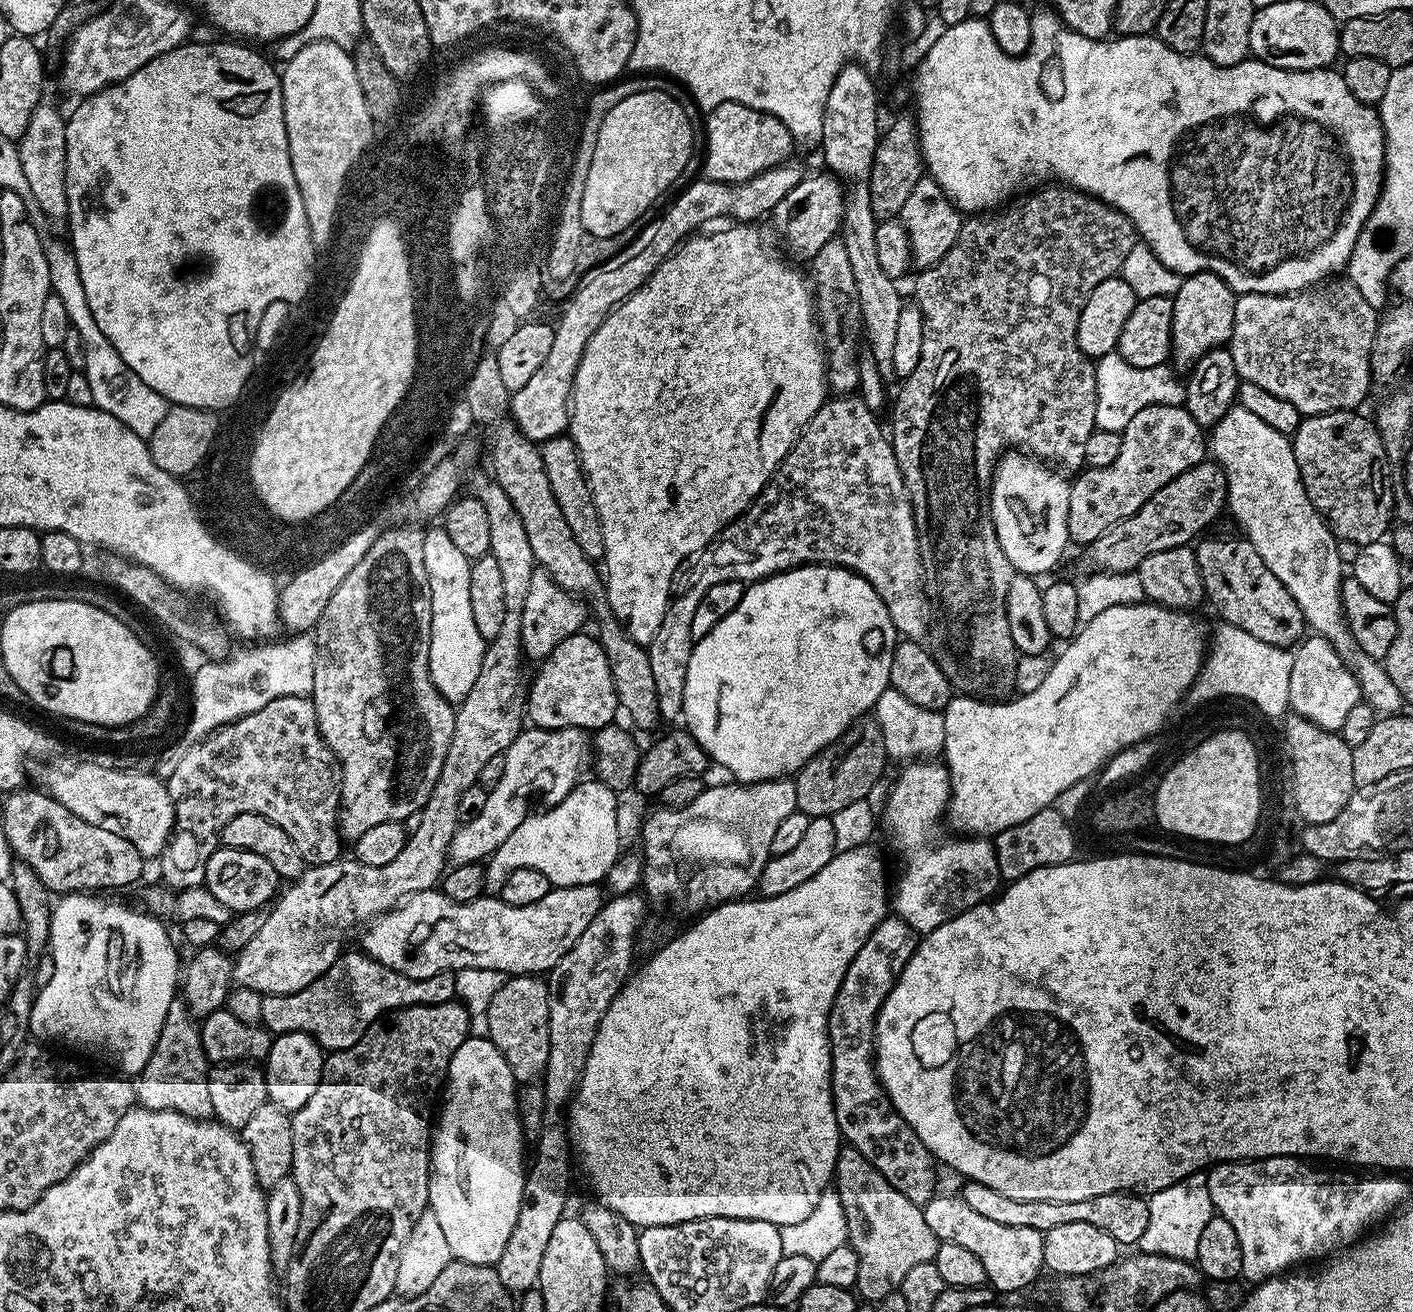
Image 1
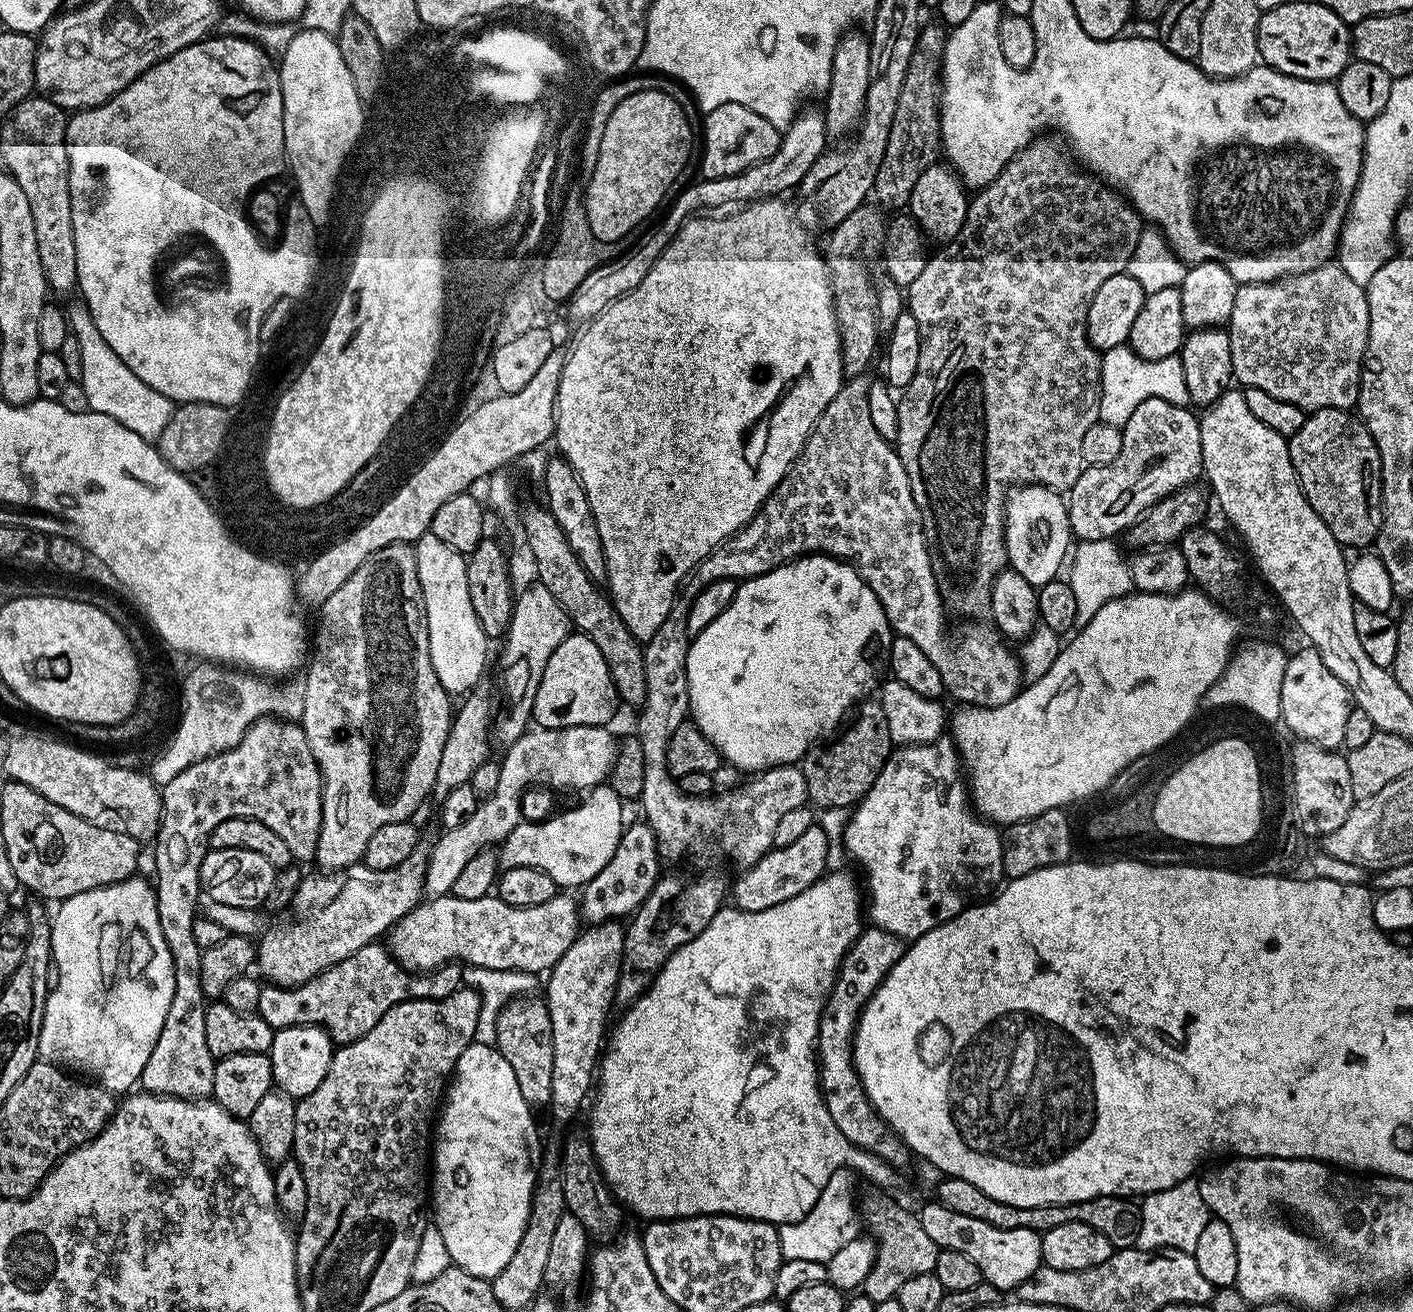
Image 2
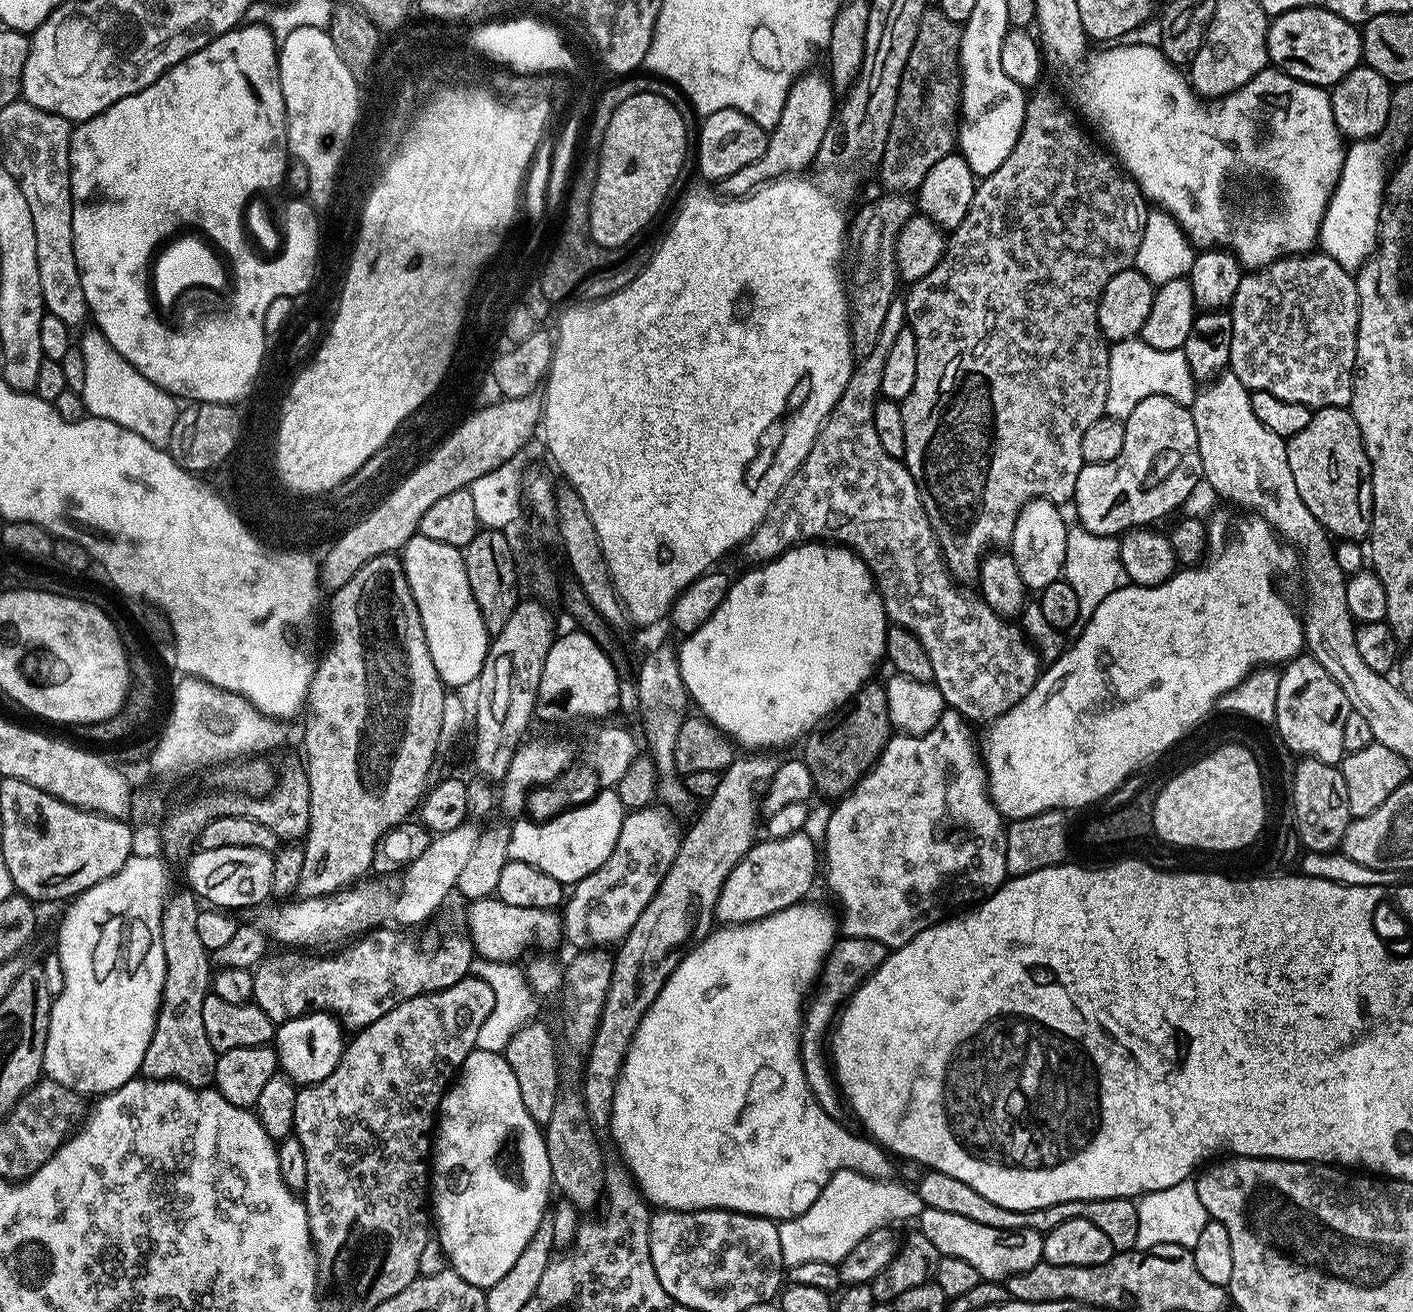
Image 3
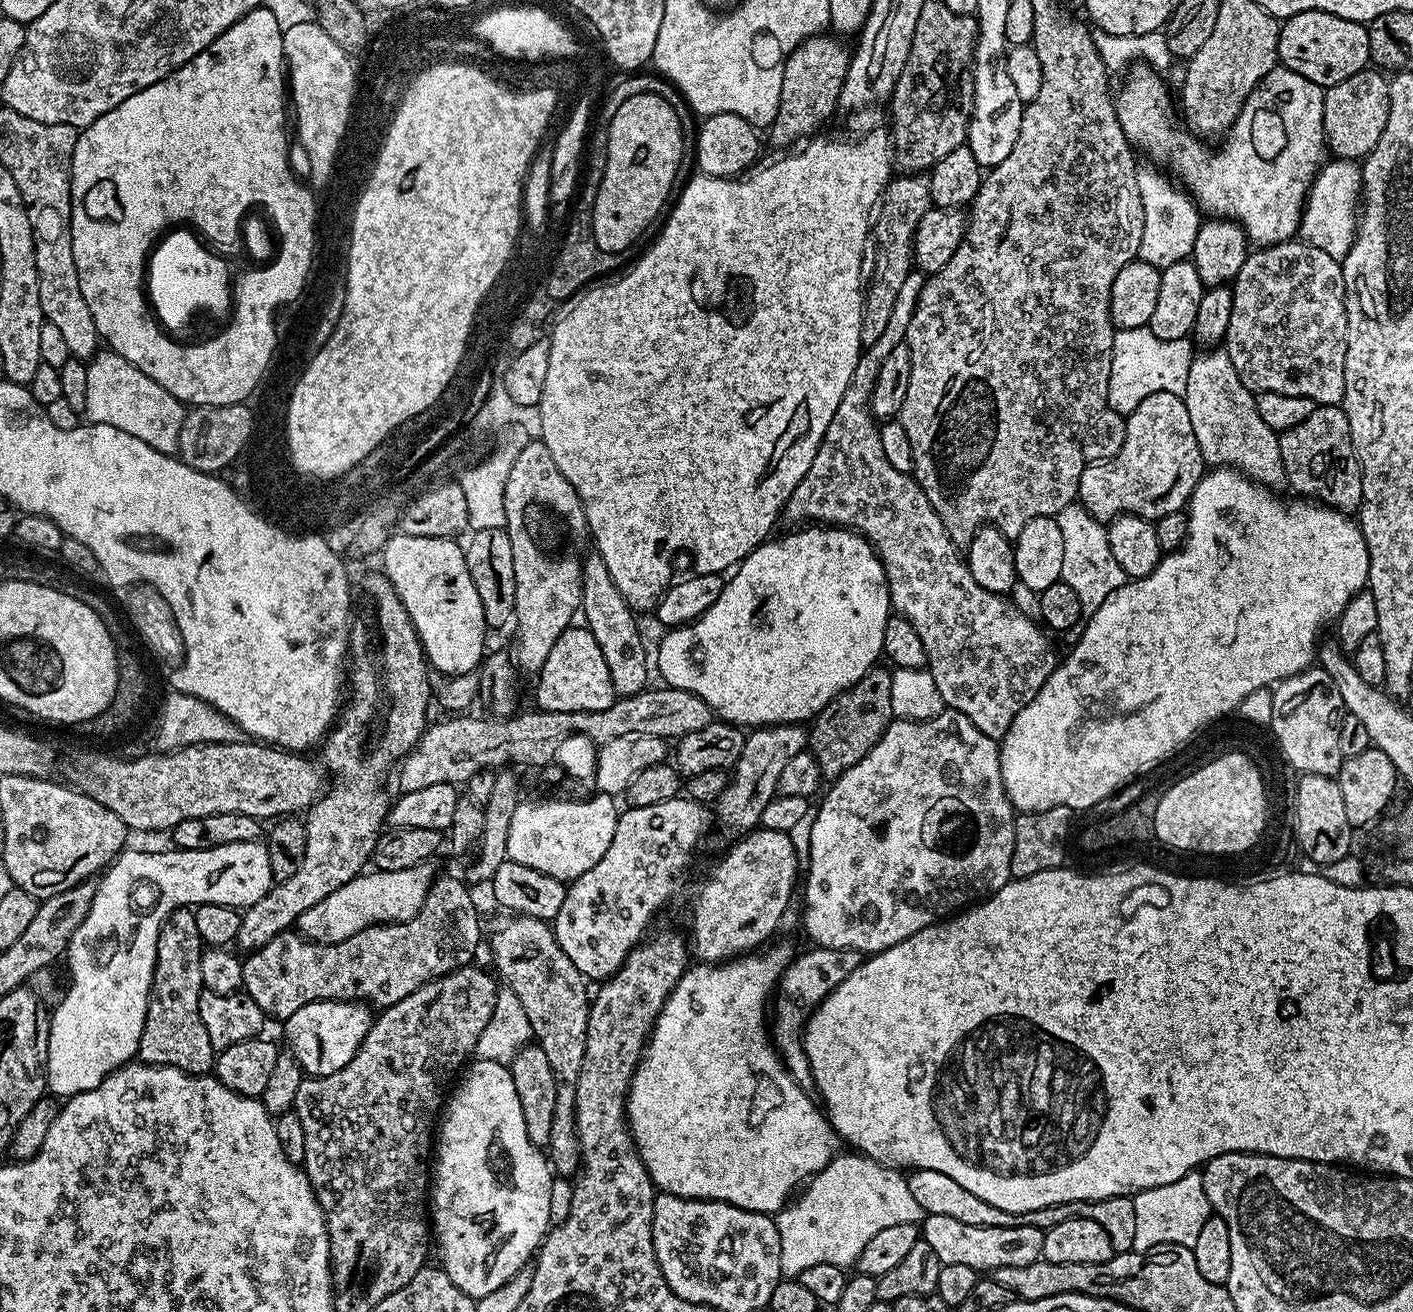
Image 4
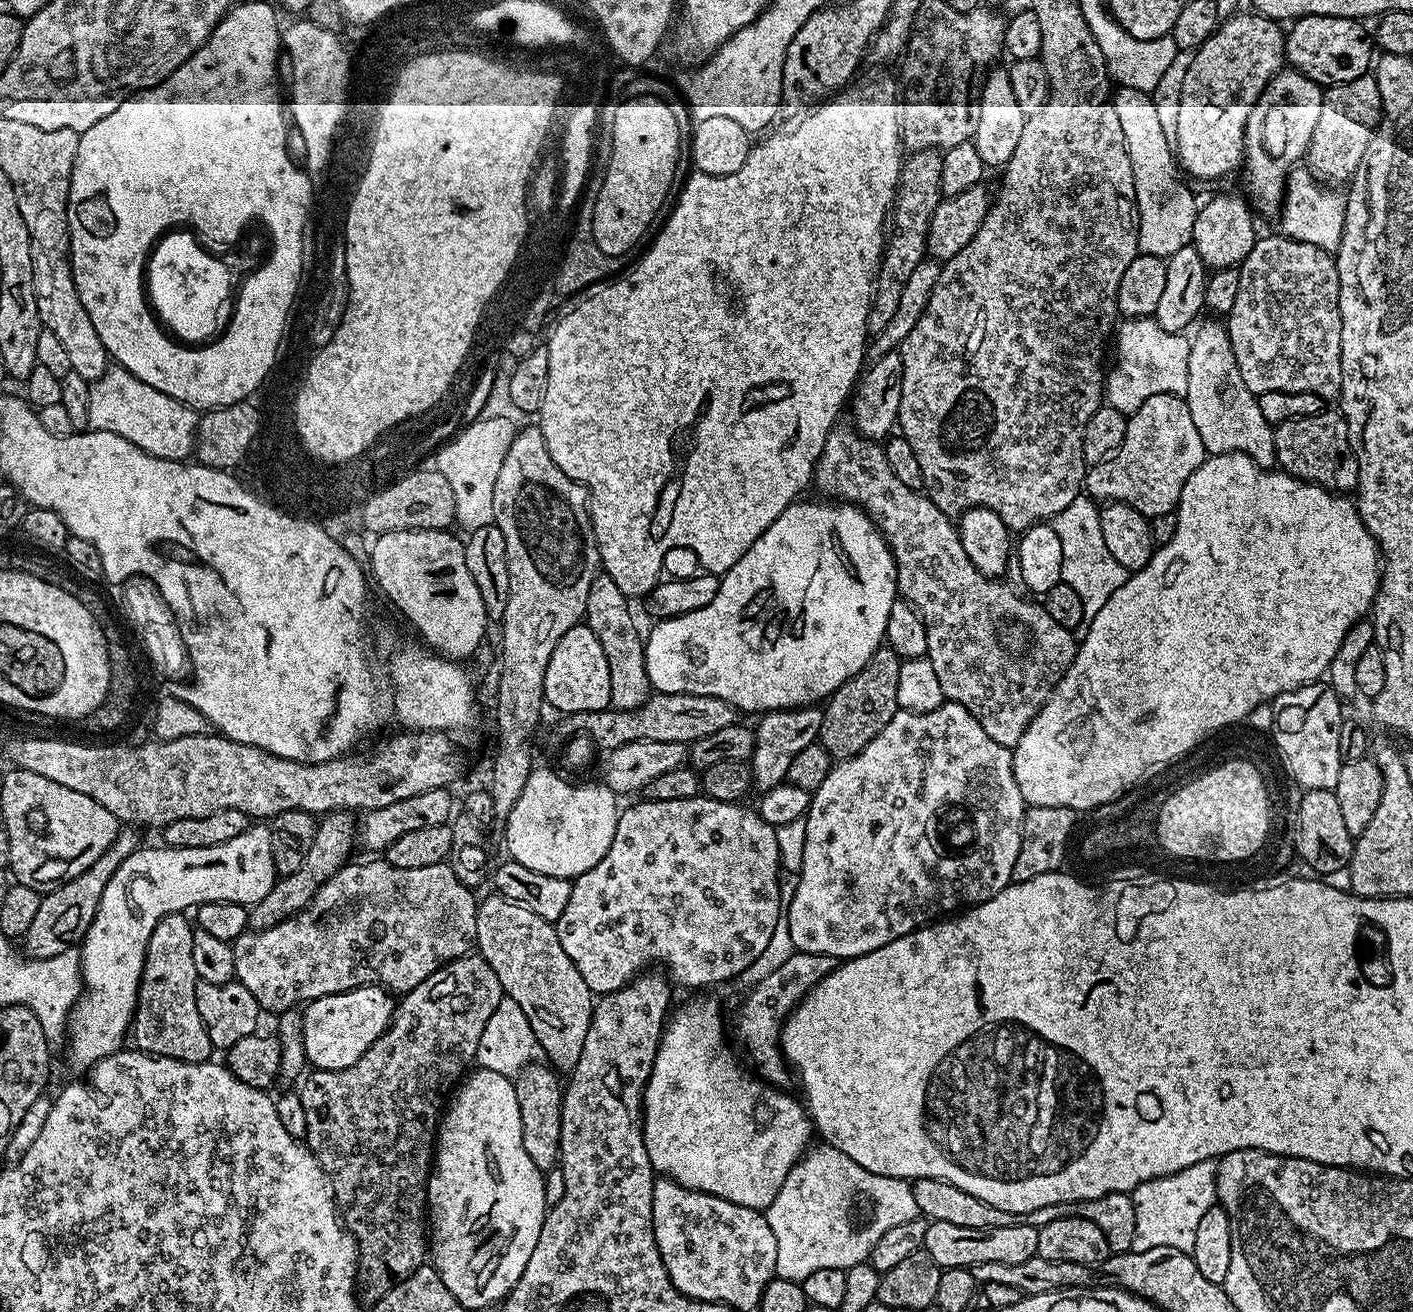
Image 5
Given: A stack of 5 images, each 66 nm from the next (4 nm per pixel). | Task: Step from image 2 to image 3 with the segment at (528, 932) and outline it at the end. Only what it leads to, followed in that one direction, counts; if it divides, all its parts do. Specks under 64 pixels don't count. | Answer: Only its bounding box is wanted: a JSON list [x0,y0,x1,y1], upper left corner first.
[466,898,562,961]

